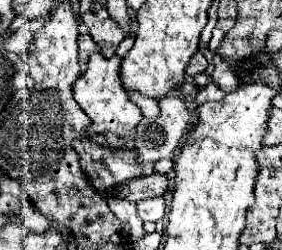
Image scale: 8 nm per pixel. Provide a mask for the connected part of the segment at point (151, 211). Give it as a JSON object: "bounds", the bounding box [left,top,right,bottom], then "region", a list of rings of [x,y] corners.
{"bounds":[137,198,165,222],"region":[[[153,198],[147,202],[137,202],[137,212],[141,220],[149,220],[149,222],[157,222],[163,218],[165,214],[165,198]]]}

